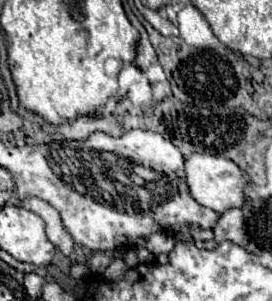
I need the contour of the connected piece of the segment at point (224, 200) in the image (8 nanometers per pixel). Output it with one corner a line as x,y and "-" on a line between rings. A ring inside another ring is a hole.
194,153
186,155
186,183
198,203
218,213
224,213
226,209
242,207
242,203
246,201
246,189
250,187
250,175
240,169
232,159
210,153

